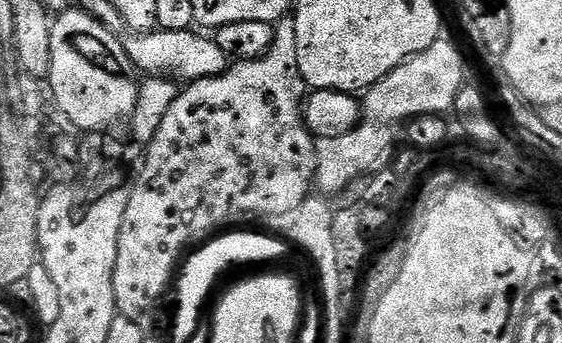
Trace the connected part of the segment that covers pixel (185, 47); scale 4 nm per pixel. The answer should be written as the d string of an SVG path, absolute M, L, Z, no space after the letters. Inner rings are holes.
M194 29L190 30L165 30L162 32L152 32L149 34L137 34L127 36L122 39L125 52L131 58L131 65L136 71L147 76L166 76L172 80L178 80L183 84L196 82L198 78L212 78L222 74L229 65L226 54L221 52L221 48L210 37L198 38Z

